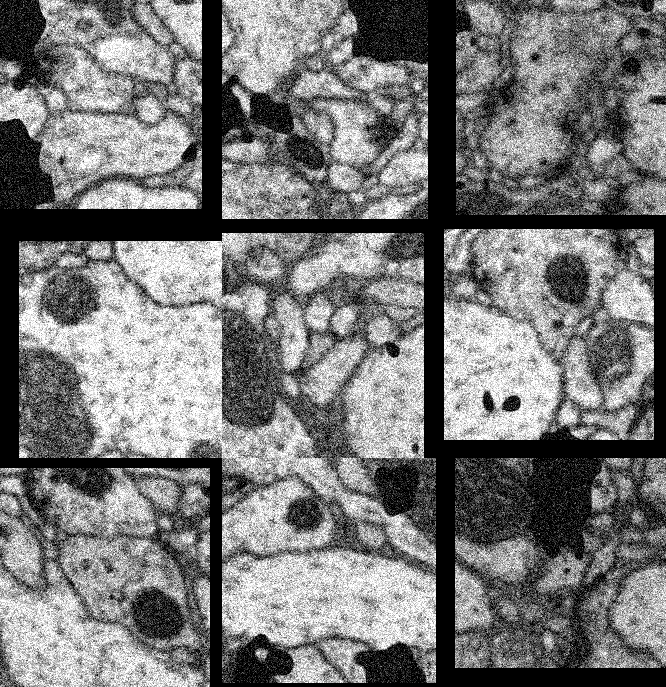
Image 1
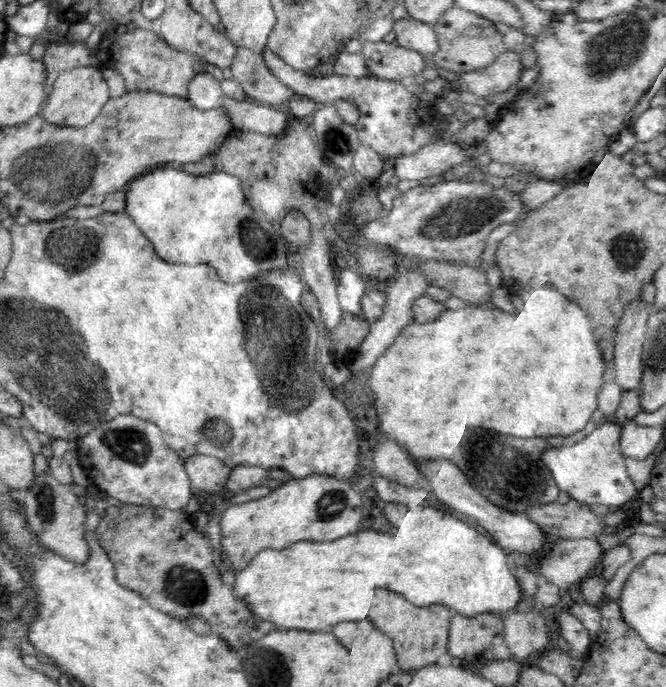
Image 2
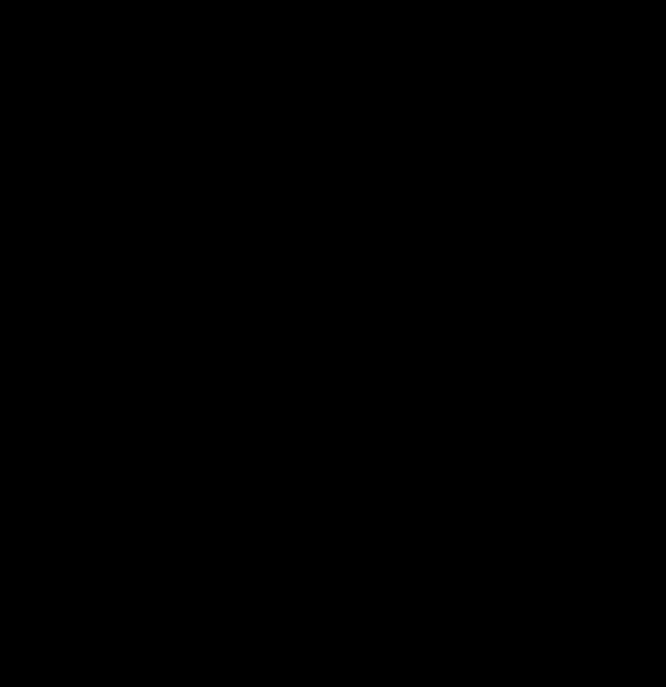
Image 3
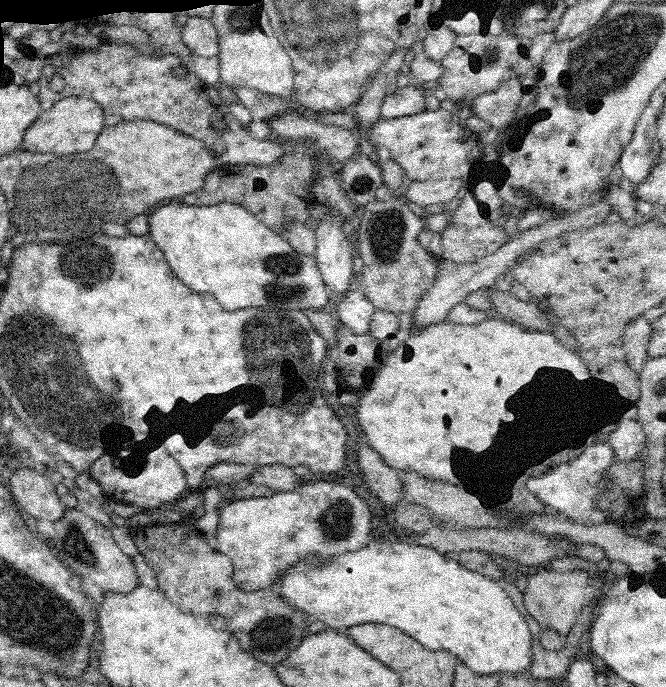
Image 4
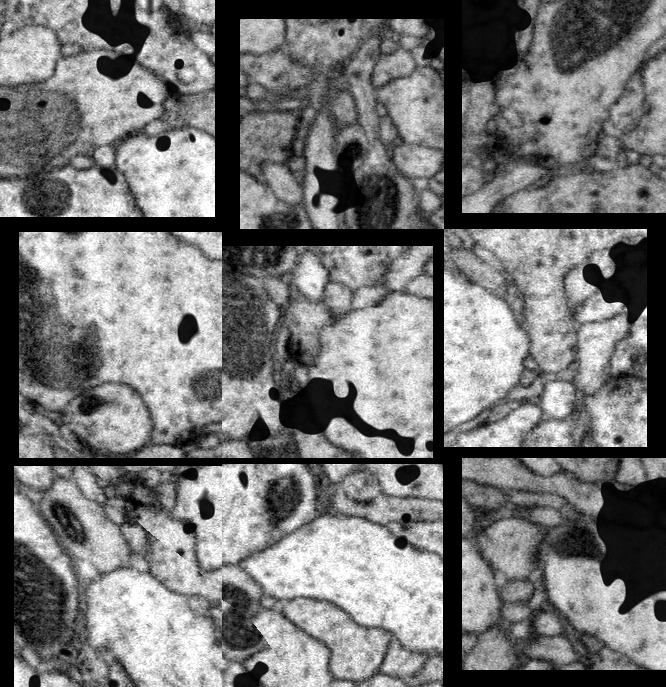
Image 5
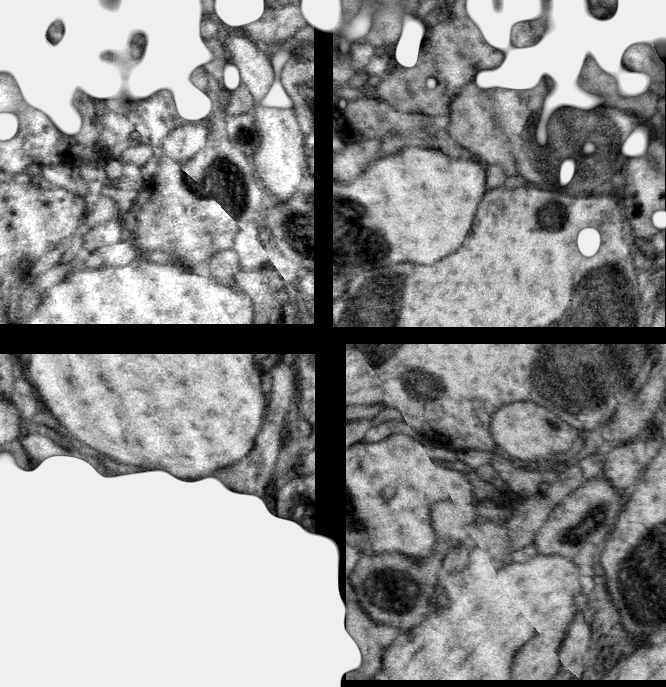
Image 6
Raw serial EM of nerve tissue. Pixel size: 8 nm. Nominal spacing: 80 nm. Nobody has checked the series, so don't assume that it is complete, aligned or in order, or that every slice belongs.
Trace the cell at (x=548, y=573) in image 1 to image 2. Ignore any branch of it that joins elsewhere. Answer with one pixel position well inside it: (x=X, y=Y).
(x=570, y=559)

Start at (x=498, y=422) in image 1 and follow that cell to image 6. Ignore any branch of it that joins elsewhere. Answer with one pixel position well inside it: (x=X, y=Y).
(x=155, y=385)

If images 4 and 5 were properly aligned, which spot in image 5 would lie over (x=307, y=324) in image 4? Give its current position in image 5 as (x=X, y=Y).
(x=269, y=288)

